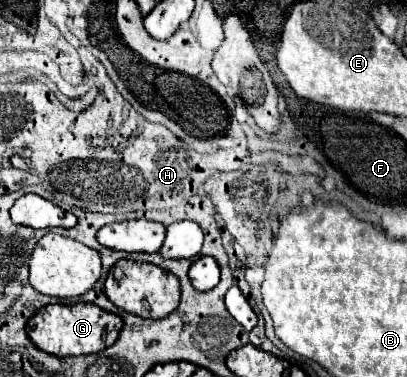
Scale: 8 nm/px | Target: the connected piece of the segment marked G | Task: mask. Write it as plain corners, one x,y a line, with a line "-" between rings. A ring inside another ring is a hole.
52,304
42,308
30,322
28,322
28,336
36,348
54,354
54,356
80,356
102,352
104,348
112,346
118,340
122,318
112,312
104,312
96,304

